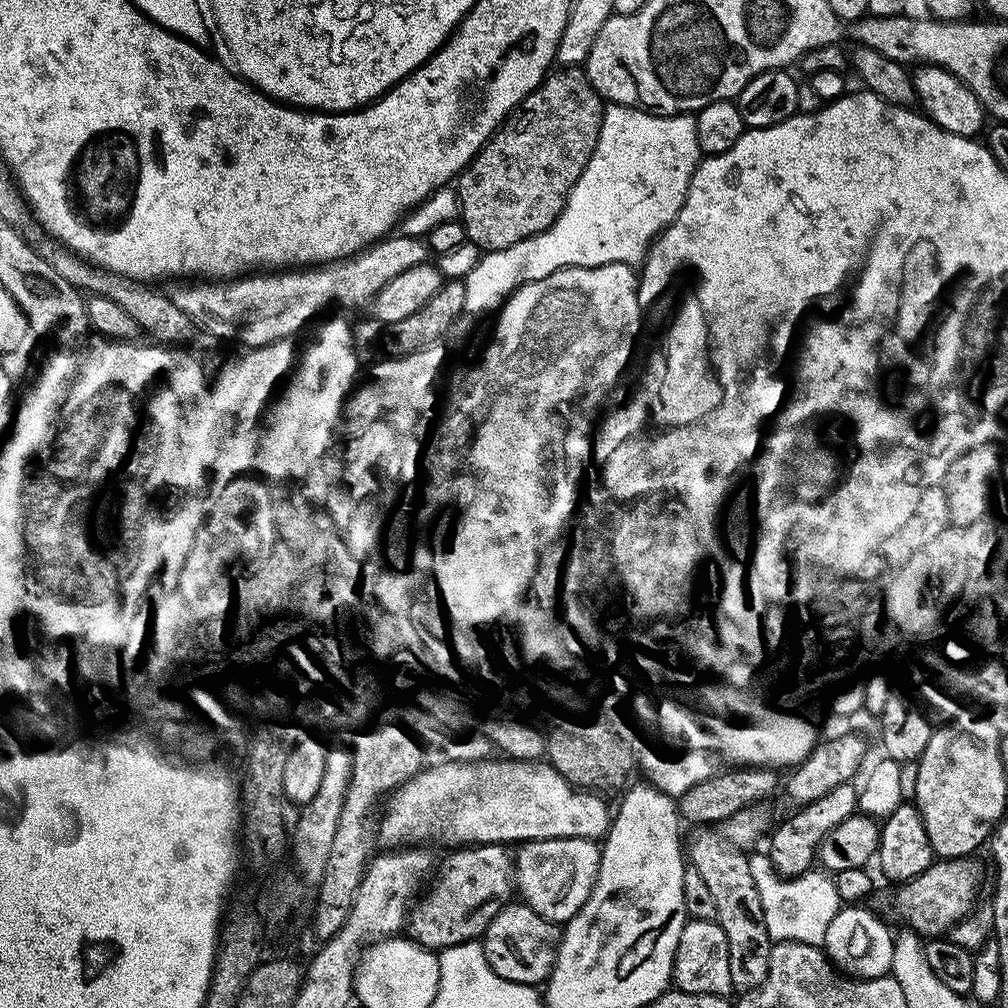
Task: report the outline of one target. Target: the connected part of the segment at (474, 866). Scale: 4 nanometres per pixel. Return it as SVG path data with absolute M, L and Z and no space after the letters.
M478 844L460 846L451 852L454 853L441 864L439 861L438 875L423 889L418 907L406 924L407 935L426 949L449 948L463 940L479 941L490 922L494 922L498 910L505 908L514 896L514 852L511 847Z

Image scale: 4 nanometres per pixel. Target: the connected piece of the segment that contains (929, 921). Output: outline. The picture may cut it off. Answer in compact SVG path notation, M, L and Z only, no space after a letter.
M976 858L937 859L916 877L901 883L896 892L896 912L905 920L907 927L921 938L940 938L951 933L959 920L973 911L972 903L980 892L980 864Z

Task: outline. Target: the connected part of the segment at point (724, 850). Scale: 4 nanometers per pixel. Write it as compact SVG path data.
M700 826L692 830L690 842L686 844L686 856L691 867L702 876L714 896L717 924L726 934L727 952L730 954L730 976L733 989L740 994L751 992L764 984L769 974L770 954L774 941L766 930L765 915L758 886L751 877L748 856L729 842L723 833Z

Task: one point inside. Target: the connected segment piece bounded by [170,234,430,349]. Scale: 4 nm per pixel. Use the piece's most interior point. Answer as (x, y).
(259, 309)

